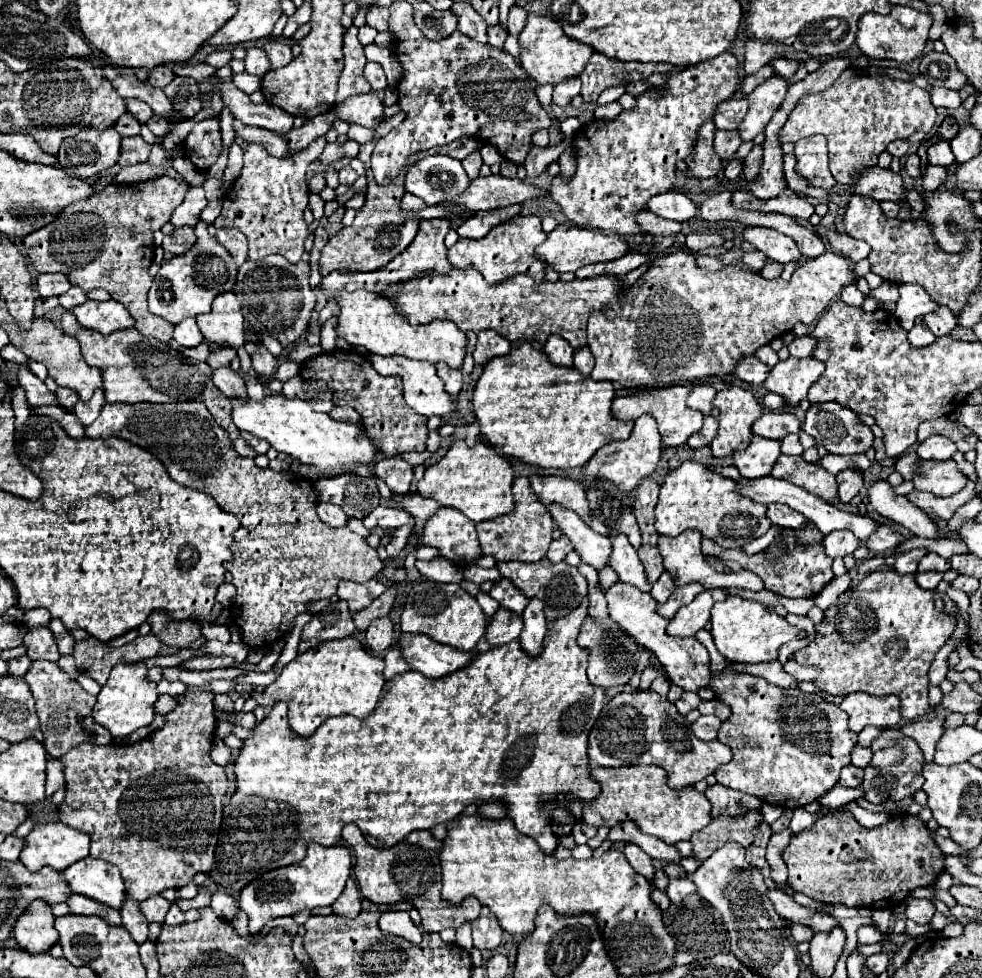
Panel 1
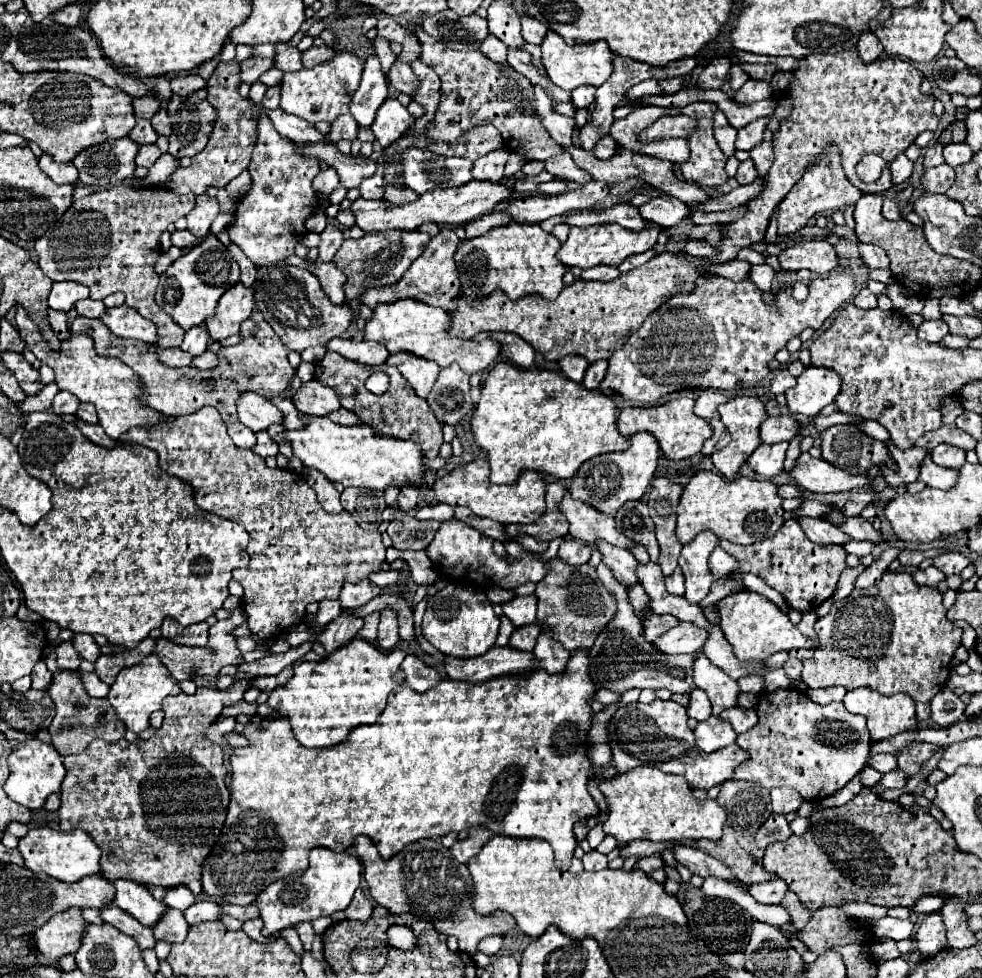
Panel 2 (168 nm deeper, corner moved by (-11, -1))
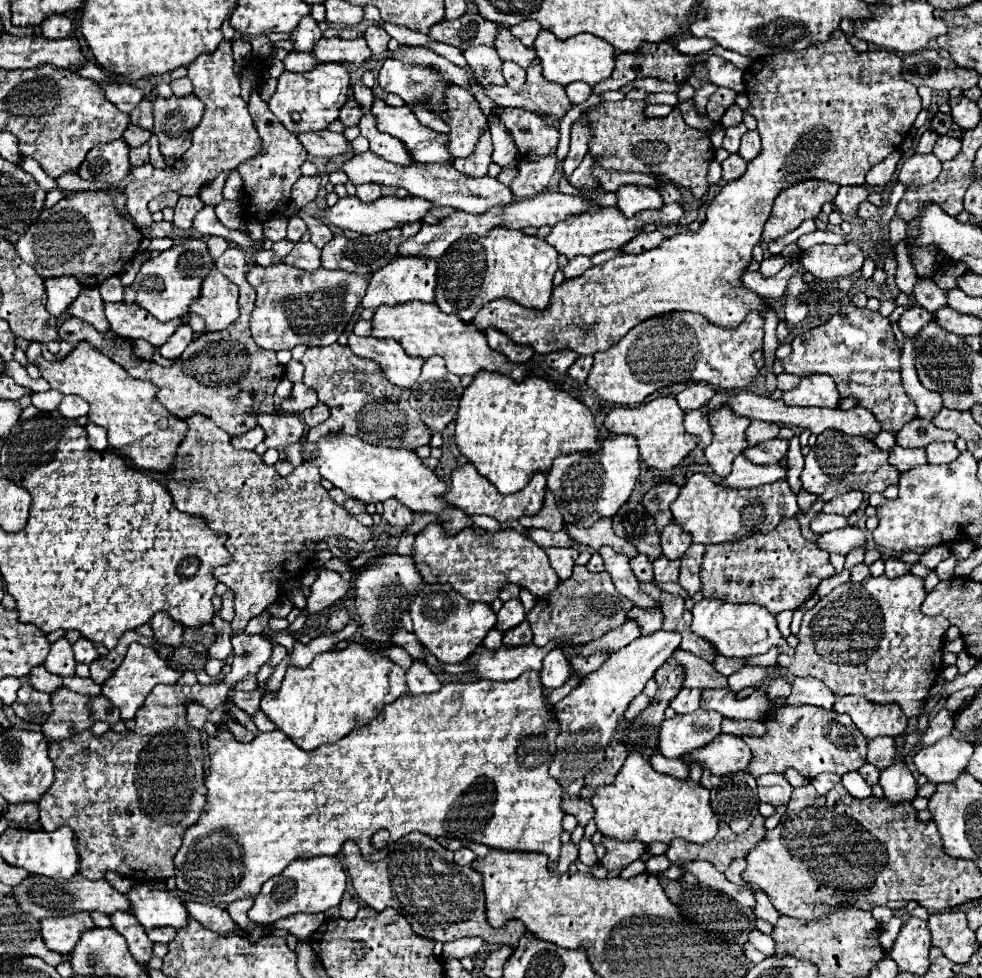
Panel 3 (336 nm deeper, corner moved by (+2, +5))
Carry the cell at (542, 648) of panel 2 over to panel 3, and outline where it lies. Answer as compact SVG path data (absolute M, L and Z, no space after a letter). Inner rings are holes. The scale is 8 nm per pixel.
M554 650L544 658L544 668L540 672L540 682L544 688L554 690L560 688L562 684L568 682L568 678L572 676L572 666L570 662L562 656L562 652Z

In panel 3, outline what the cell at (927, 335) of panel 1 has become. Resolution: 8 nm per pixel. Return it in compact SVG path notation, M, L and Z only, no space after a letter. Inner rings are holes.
M912 306L904 310L904 314L898 320L898 326L904 336L916 336L930 320L932 320L932 312L928 312L922 306Z

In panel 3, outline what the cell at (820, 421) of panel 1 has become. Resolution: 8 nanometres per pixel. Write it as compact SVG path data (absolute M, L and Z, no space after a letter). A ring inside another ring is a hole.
M826 430L804 456L804 472L800 478L806 492L828 502L850 490L860 490L864 494L884 492L890 484L898 484L900 472L888 464L888 452L880 450L872 440L866 440L864 436L848 436L838 430Z

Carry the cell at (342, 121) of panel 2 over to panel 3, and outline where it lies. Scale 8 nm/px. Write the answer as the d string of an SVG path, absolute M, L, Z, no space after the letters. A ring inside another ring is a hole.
M350 98L348 102L346 102L346 106L342 108L342 112L340 112L340 122L348 128L348 126L356 126L358 124L358 120L362 118L362 108L360 108L360 104L354 100L354 98Z

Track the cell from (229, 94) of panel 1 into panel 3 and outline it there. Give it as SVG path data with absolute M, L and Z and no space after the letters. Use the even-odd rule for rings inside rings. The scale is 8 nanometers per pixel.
M330 130L310 132L306 136L298 136L298 140L304 144L308 154L312 154L312 156L334 158L334 156L346 154L350 150L350 144L344 138L344 134L334 134Z

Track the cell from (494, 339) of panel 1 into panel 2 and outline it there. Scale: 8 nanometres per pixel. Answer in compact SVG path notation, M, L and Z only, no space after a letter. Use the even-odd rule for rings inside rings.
M491 332L491 338L501 344L503 358L509 358L513 364L517 364L521 368L533 366L535 352L525 340L521 340L519 336L515 336L511 332Z

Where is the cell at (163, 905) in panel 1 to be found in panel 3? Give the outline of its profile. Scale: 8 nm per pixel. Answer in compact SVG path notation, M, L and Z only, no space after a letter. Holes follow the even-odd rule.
M154 928L154 930L148 932L148 938L150 938L152 942L162 942L162 944L172 942L174 936L176 936L174 928Z

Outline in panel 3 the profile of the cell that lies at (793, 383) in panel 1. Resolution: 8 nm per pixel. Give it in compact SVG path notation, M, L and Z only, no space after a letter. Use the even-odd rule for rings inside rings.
M806 376L802 384L790 392L784 392L782 400L786 406L820 406L838 408L840 394L830 376Z

